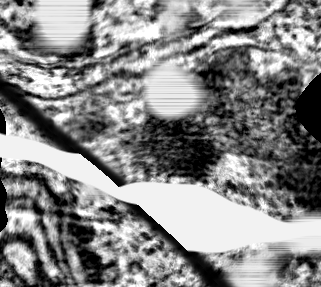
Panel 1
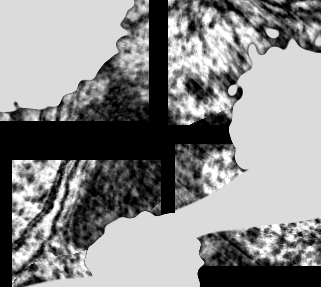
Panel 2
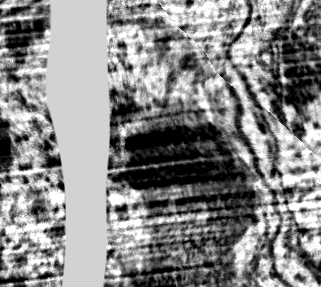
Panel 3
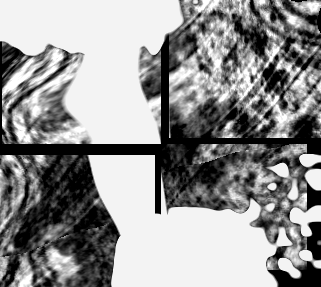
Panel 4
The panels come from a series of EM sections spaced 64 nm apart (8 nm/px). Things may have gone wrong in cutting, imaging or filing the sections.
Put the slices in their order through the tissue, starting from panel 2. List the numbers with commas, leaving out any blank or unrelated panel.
2, 1, 3, 4

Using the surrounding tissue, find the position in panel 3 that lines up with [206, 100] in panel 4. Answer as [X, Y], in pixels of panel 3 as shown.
[142, 102]

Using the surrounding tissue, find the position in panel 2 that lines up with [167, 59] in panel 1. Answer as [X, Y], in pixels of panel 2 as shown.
[72, 171]

